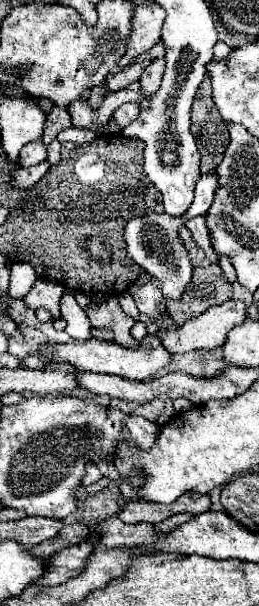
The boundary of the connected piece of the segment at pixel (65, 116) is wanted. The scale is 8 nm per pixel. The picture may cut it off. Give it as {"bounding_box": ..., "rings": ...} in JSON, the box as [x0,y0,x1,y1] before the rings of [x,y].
{"bounding_box":[42,106,70,144],"rings":[[[54,106],[46,118],[46,124],[44,124],[44,136],[42,136],[42,142],[44,144],[50,144],[60,130],[64,128],[70,128],[70,114],[66,108],[60,108],[60,106]]]}

